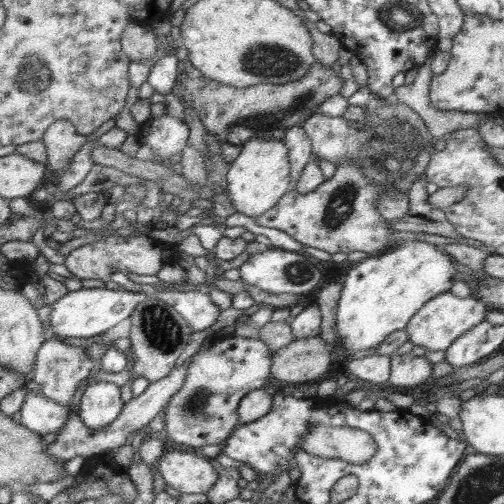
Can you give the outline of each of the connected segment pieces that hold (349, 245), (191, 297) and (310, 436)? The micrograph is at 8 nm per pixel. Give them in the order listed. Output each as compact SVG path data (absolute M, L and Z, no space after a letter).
M348 160L348 162L342 162L342 164L338 165L333 178L325 180L316 190L311 190L310 193L304 195L298 192L284 194L278 204L274 206L274 209L262 214L262 216L255 220L255 223L258 226L274 228L285 232L294 240L302 243L302 245L326 251L330 255L336 253L348 255L354 251L365 252L370 256L379 255L391 250L395 246L395 243L390 240L390 234L394 231L387 226L388 223L382 219L377 210L377 199L381 198L381 196L383 196L381 187L374 187L369 182L369 179L365 178L356 162Z
M158 290L155 297L162 304L174 308L190 325L193 332L202 332L216 324L221 313L210 295L203 294L199 290Z
M310 426L298 444L310 455L338 458L352 464L364 464L378 453L372 434L351 426Z

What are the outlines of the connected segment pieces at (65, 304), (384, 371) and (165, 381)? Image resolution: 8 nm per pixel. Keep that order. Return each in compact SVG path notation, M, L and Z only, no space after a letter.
M104 285L97 288L82 288L76 291L68 291L51 305L50 328L45 332L49 338L88 338L103 335L109 328L120 324L131 316L138 304L152 298L146 293L125 291L123 289L107 289Z
M369 355L358 356L352 358L347 364L349 374L364 380L364 382L370 382L370 384L384 384L389 380L391 372L390 356L388 355Z
M192 357L187 359L181 366L174 367L167 376L156 380L156 382L150 382L148 388L140 394L140 396L132 397L120 410L118 418L100 428L100 430L90 430L84 426L78 412L70 410L70 416L68 421L64 423L56 436L56 440L47 446L47 452L56 459L60 459L64 462L70 460L76 456L82 456L88 459L92 459L93 456L99 456L106 450L111 450L115 447L123 446L129 441L129 434L133 431L141 430L142 428L148 428L148 424L164 410L164 406L168 404L168 400L178 392L184 386L184 378L186 378L186 370L188 370L188 364L192 362Z

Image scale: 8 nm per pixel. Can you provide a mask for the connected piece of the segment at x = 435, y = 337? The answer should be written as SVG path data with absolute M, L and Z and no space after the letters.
M450 291L437 294L435 298L428 300L422 309L413 315L413 318L406 325L406 332L410 342L416 346L422 346L426 350L444 352L448 346L460 338L460 334L466 330L472 330L486 320L487 306L473 297L459 298Z

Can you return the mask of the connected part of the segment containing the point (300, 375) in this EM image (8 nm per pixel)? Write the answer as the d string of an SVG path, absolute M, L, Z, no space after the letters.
M320 336L297 338L273 353L271 374L284 382L315 383L333 361L332 346Z

